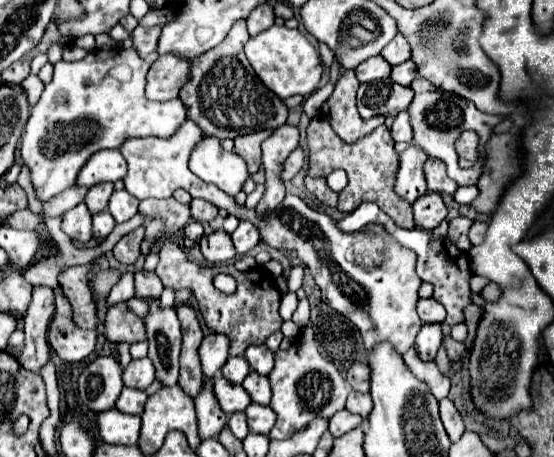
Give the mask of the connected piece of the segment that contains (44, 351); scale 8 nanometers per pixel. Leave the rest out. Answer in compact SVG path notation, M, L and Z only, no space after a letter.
M34 288L32 304L24 316L24 332L26 346L20 354L22 368L40 374L40 370L50 362L50 346L48 346L48 324L54 316L54 292L52 288Z

